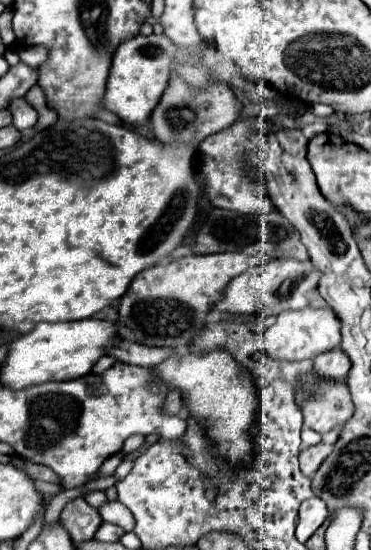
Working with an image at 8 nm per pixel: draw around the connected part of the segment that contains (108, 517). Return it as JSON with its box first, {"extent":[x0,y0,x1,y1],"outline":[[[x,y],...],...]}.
{"extent":[98,501,134,531],"outline":[[[106,501],[100,509],[98,509],[100,517],[106,523],[114,523],[120,525],[126,531],[134,529],[134,521],[132,521],[132,513],[128,513],[128,507],[124,507],[120,501]]]}

